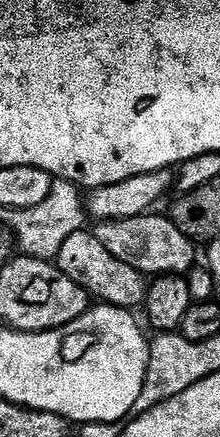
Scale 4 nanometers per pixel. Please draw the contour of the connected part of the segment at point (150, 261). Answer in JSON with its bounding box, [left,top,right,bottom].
[95,213,198,277]

